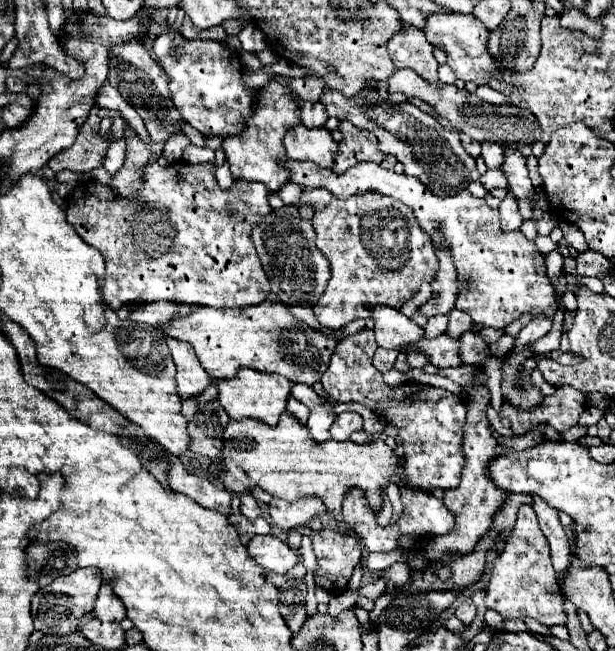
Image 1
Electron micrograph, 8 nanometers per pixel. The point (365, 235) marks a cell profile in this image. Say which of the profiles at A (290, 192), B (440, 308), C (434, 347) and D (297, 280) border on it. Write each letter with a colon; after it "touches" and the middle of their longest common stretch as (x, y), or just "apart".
A: touches (300, 196)
B: touches (438, 265)
C: apart
D: touches (325, 258)

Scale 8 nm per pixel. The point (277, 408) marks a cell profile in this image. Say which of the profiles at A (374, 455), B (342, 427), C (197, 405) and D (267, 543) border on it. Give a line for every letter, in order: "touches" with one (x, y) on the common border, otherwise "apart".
A: touches (259, 420)
B: apart
C: touches (219, 401)
D: apart

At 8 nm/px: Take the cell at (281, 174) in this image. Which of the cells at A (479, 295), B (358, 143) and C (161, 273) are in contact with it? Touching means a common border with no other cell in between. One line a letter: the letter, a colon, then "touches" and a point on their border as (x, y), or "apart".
A: touches (288, 167)
B: apart
C: touches (254, 182)

